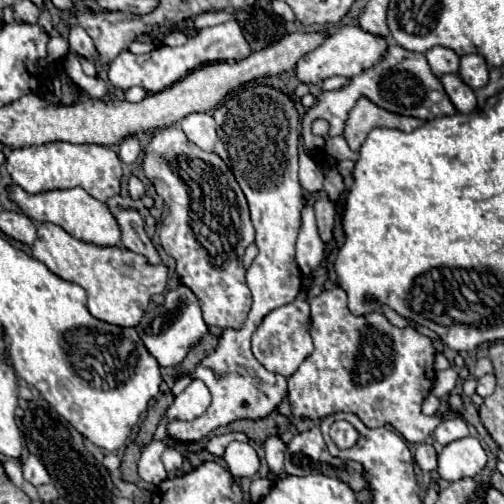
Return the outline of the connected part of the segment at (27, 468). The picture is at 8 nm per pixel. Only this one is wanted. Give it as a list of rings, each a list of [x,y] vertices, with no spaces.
[[[28,455],[28,459],[22,463],[22,471],[24,471],[24,479],[30,481],[34,487],[52,481],[46,467],[40,463],[40,459],[36,455]]]

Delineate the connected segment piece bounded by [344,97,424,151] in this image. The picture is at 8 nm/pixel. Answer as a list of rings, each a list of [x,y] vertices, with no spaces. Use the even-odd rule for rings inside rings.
[[[362,97],[356,103],[356,107],[350,111],[350,117],[346,121],[344,139],[348,141],[352,151],[360,151],[366,135],[376,127],[380,127],[380,129],[400,129],[404,133],[410,133],[410,131],[414,131],[422,125],[424,125],[424,121],[420,121],[420,119],[400,117],[400,115],[388,113],[388,111],[372,105],[372,101]]]

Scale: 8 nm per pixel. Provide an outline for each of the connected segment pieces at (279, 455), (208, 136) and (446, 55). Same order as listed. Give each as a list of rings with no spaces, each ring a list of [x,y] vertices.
[[[268,437],[264,443],[264,453],[266,453],[266,463],[270,467],[270,471],[278,477],[284,479],[288,473],[284,471],[284,451],[286,445],[280,437]]]
[[[190,113],[180,121],[180,129],[186,137],[204,151],[214,151],[216,143],[216,123],[210,113]]]
[[[432,47],[432,49],[426,53],[426,59],[428,59],[428,63],[430,63],[432,73],[434,73],[438,79],[440,79],[442,75],[448,75],[448,73],[458,73],[460,57],[458,57],[452,49]]]

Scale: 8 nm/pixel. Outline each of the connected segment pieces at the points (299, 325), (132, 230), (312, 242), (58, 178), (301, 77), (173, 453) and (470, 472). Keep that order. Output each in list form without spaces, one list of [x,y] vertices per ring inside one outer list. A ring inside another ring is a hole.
[[[300,291],[292,303],[282,305],[278,309],[274,309],[270,315],[266,315],[262,325],[256,329],[256,333],[252,337],[252,351],[254,351],[256,359],[268,371],[290,377],[314,349],[312,337],[310,337],[310,325],[312,325],[312,321],[310,321],[308,293]]]
[[[134,209],[116,211],[116,221],[122,229],[122,243],[124,243],[126,249],[130,249],[138,255],[144,255],[150,265],[160,265],[162,263],[156,247],[152,245],[150,237],[144,231],[144,221],[142,221],[138,211],[134,211]]]
[[[304,207],[302,211],[302,229],[296,243],[296,263],[298,267],[314,267],[314,271],[324,261],[324,245],[320,241],[314,209]]]
[[[46,143],[24,149],[14,149],[6,159],[6,171],[12,177],[12,183],[22,187],[26,193],[36,195],[54,189],[72,189],[82,187],[94,199],[106,201],[112,195],[120,193],[122,163],[112,149],[100,145],[72,145],[72,143]]]
[[[344,25],[340,29],[336,29],[320,47],[316,47],[314,51],[306,53],[294,69],[294,75],[298,81],[306,83],[306,85],[316,85],[322,83],[328,77],[334,75],[344,75],[344,77],[356,77],[360,75],[364,69],[372,67],[384,53],[384,49],[388,47],[388,43],[382,37],[376,37],[372,33],[366,33],[364,29],[356,27],[356,25]]]
[[[168,447],[168,449],[164,451],[164,455],[162,455],[162,463],[164,463],[164,467],[166,467],[168,473],[174,473],[174,471],[178,471],[178,469],[182,467],[184,457],[182,457],[182,453],[176,451],[174,447]]]
[[[464,437],[444,445],[438,453],[438,475],[444,481],[460,481],[464,477],[476,477],[486,465],[486,453],[478,439]]]

